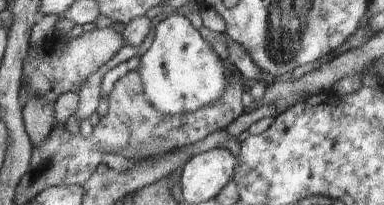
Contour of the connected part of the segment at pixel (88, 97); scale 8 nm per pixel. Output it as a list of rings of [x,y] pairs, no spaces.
[[[115,56],[109,64],[101,66],[94,74],[91,74],[91,76],[87,78],[87,82],[85,82],[84,86],[80,89],[78,106],[74,115],[79,124],[91,118],[93,113],[97,111],[101,99],[101,80],[103,80],[105,74],[111,70],[109,66],[115,66],[117,62],[119,62],[119,58]]]

